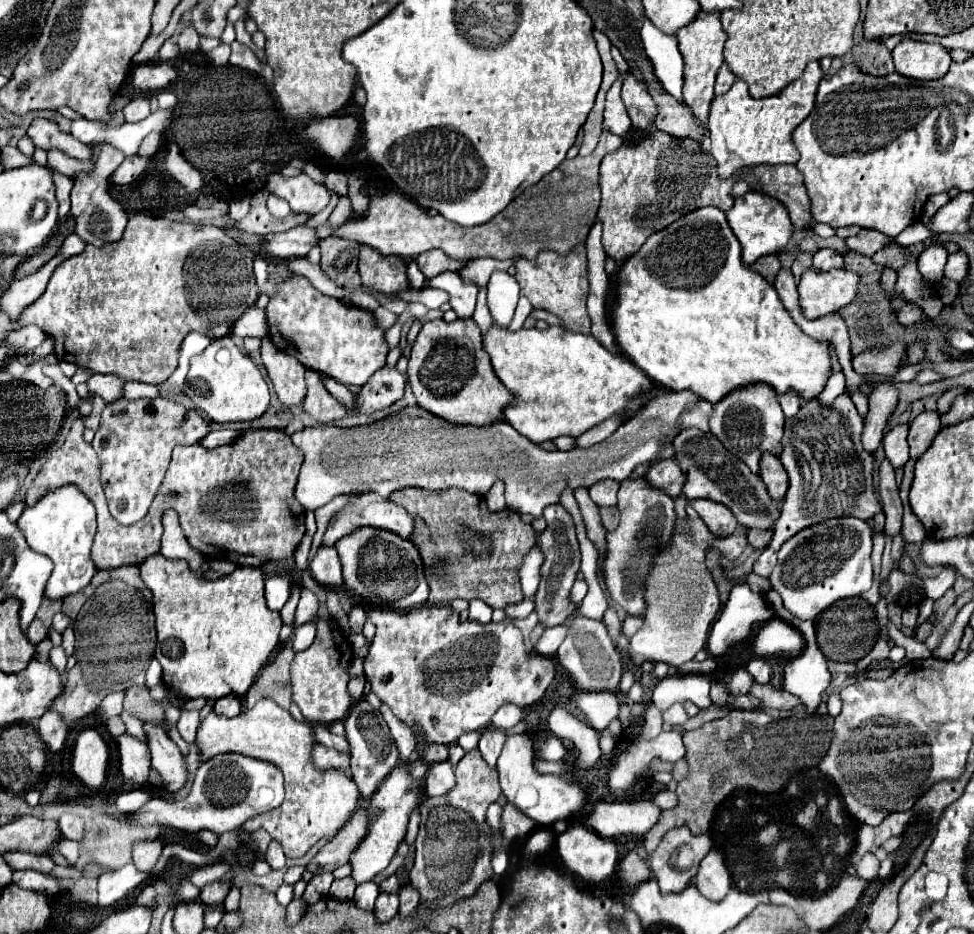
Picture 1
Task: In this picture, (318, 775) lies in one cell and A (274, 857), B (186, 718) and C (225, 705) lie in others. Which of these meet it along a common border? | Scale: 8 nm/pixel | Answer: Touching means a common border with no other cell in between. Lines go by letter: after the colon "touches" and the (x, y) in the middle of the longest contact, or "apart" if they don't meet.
A: touches (280, 846)
B: touches (196, 730)
C: touches (226, 715)

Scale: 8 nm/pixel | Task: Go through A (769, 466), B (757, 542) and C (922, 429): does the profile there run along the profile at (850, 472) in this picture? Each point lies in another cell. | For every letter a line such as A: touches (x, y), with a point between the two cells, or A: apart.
A: touches (788, 478)
B: touches (769, 542)
C: apart

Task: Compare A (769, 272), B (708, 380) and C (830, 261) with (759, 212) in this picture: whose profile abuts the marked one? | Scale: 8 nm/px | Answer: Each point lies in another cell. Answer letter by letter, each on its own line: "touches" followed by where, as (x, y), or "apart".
A: touches (762, 257)
B: touches (737, 239)
C: apart

